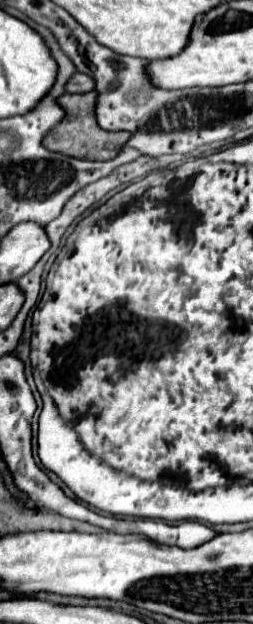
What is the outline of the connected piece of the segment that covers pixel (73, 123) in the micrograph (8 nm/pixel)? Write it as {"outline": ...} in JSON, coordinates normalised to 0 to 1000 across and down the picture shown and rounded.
{"outline":[[[344,147],[344,151],[257,151],[241,154],[241,170],[257,173],[265,186],[249,189],[249,196],[233,196],[233,202],[217,202],[186,221],[170,224],[178,237],[209,240],[209,244],[249,244],[265,250],[296,250],[320,256],[439,256],[455,253],[478,237],[502,231],[502,224],[518,221],[510,212],[423,212],[383,199],[375,189],[375,160],[383,151],[375,147]]]}

